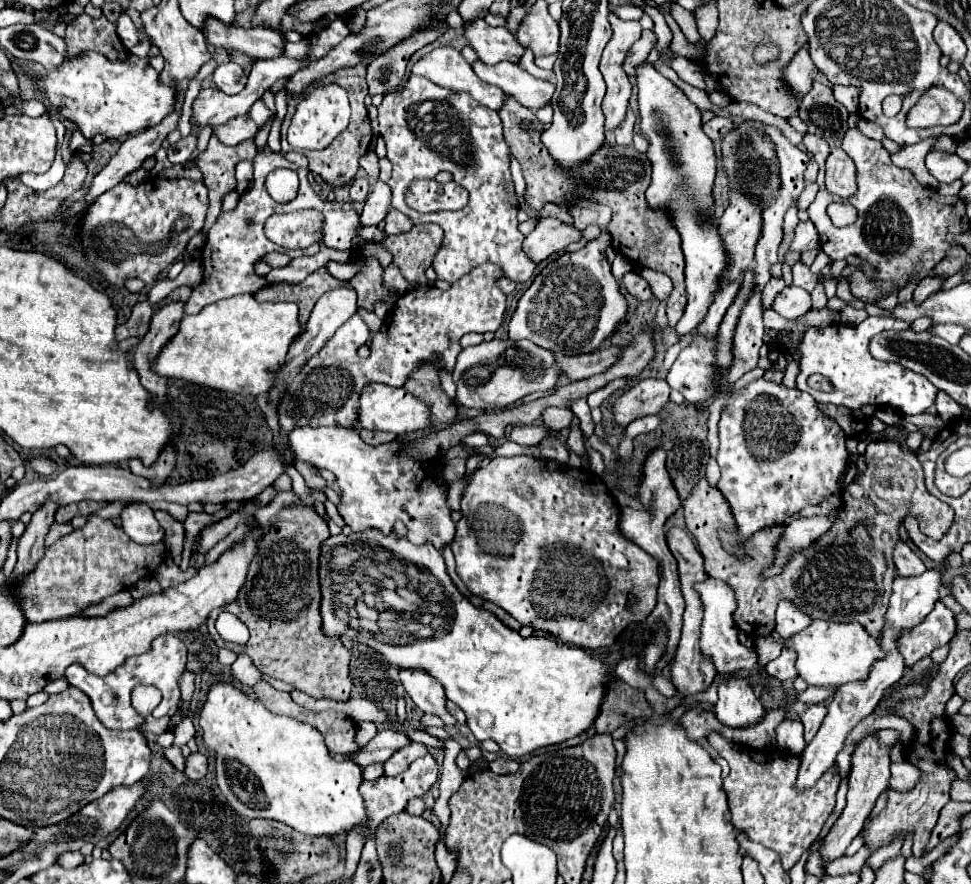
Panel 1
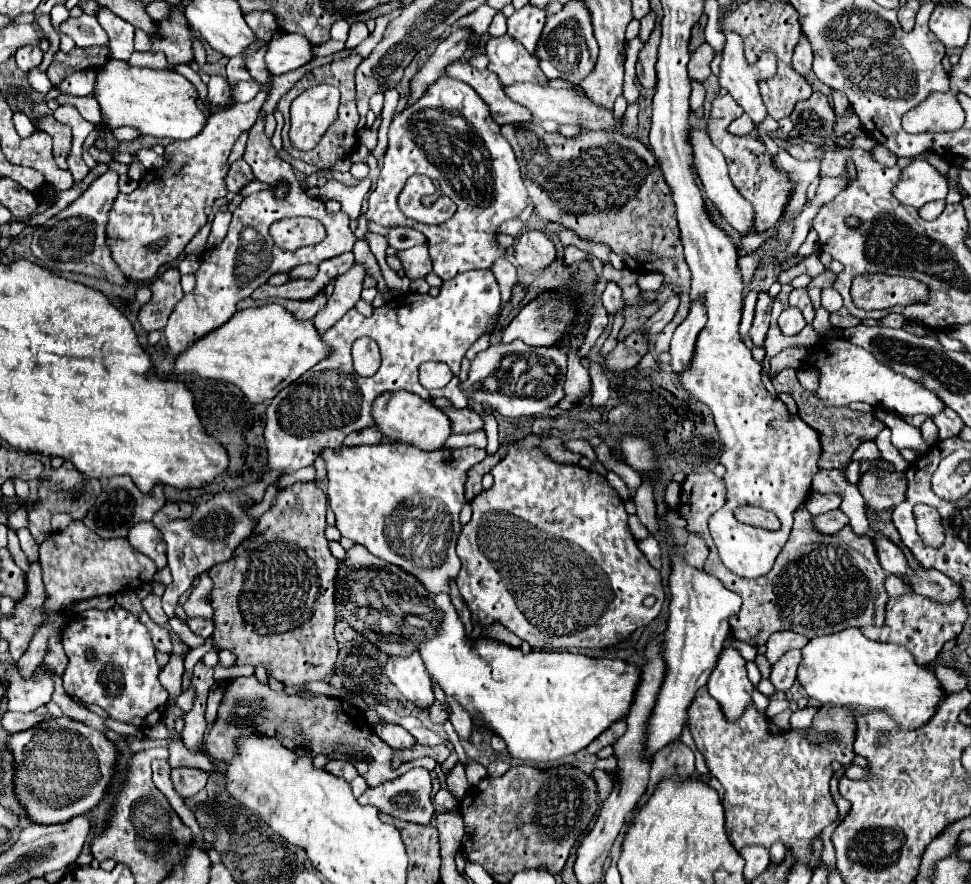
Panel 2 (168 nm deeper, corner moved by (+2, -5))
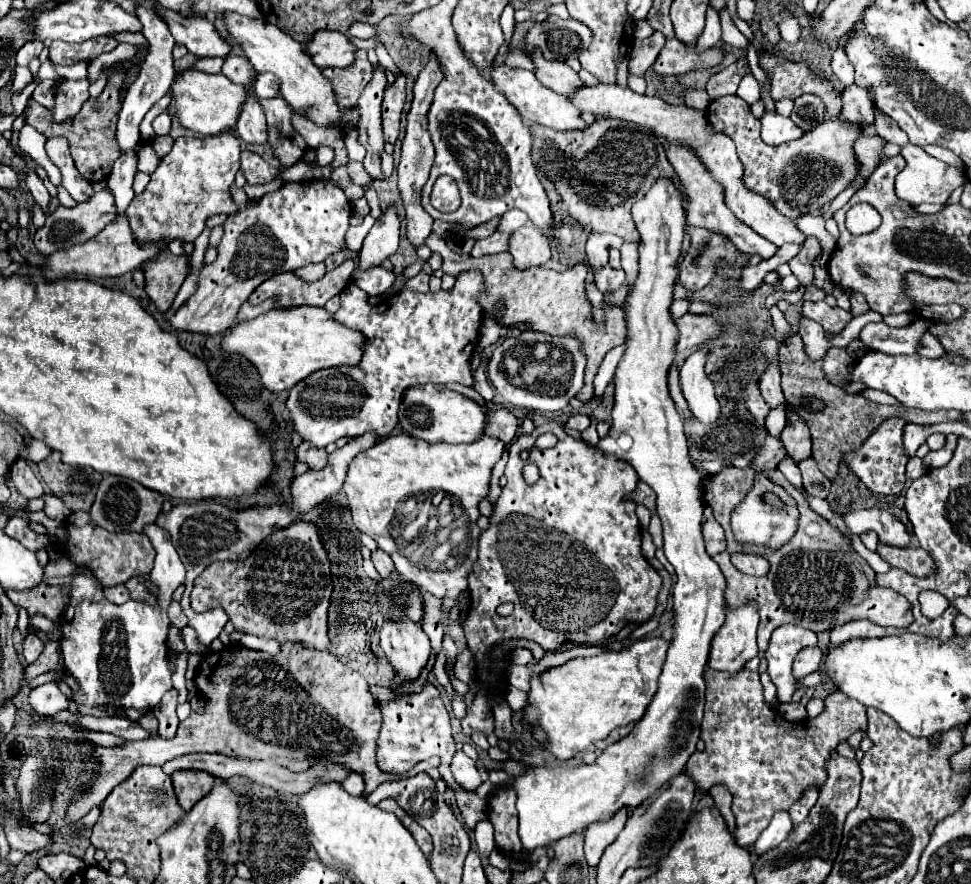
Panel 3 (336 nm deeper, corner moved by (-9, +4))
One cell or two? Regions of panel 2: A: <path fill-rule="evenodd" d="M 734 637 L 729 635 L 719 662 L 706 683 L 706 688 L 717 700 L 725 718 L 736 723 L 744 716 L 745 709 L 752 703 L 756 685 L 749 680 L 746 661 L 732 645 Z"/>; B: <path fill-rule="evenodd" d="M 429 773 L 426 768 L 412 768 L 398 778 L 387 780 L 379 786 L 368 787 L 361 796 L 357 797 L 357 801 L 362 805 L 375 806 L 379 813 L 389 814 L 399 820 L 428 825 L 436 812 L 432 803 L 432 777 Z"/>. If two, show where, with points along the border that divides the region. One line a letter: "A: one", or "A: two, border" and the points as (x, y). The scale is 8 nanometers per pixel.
A: one
B: one

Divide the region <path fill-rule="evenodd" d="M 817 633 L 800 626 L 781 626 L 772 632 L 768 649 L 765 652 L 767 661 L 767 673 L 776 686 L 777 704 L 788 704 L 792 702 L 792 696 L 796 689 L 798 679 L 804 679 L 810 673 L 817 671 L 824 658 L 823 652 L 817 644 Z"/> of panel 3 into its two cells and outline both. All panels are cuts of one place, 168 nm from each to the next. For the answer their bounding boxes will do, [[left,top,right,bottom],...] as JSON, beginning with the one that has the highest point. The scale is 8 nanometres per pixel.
[[765,625,816,704],[793,646,824,680]]

